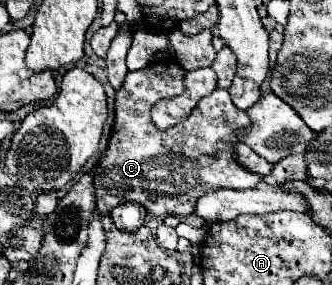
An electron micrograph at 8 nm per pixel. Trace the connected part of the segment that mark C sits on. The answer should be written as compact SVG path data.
M165 57L157 63L149 63L145 69L133 71L125 77L123 87L115 95L115 123L113 123L113 135L109 137L109 145L99 159L99 163L93 167L93 193L97 197L97 211L101 215L109 215L117 205L121 203L141 203L149 213L163 217L167 215L189 215L193 213L193 203L199 195L211 189L253 189L259 183L263 183L263 175L257 175L249 169L245 169L235 159L235 139L243 137L251 129L249 115L245 111L239 111L233 103L227 91L213 91L211 95L203 97L189 117L169 129L155 127L151 119L151 107L167 97L175 97L183 93L183 75L185 69L179 67L179 63L173 57Z

